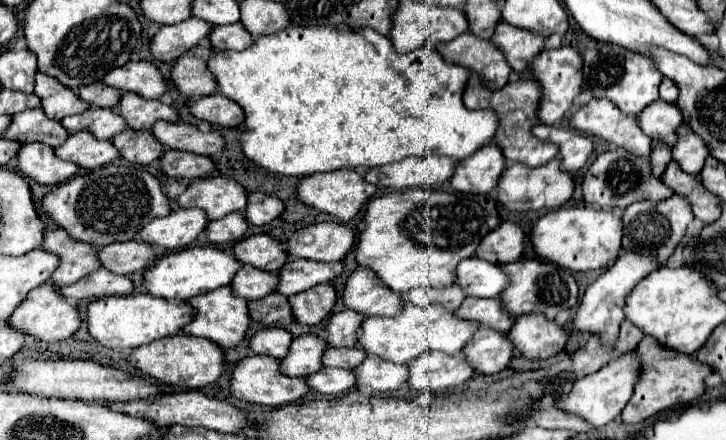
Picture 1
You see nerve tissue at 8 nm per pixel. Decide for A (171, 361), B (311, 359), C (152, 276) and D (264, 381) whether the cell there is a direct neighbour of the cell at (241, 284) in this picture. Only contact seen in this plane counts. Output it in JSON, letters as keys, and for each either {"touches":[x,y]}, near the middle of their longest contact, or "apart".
{"A":"apart","B":"apart","C":{"touches":[235,274]},"D":"apart"}

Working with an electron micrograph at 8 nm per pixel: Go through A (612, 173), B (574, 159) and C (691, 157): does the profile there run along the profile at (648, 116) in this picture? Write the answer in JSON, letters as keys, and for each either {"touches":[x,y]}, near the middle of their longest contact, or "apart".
{"A":"apart","B":"apart","C":{"touches":[677,134]}}

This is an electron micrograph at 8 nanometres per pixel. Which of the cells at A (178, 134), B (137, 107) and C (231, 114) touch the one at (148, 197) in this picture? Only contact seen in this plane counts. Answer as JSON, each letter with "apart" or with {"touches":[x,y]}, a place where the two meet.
{"A":"apart","B":"apart","C":"apart"}

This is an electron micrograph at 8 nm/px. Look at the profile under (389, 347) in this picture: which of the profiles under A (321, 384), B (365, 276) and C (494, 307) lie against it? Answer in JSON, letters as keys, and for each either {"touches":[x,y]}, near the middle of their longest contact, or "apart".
{"A":"apart","B":{"touches":[386,315]},"C":{"touches":[468,318]}}

